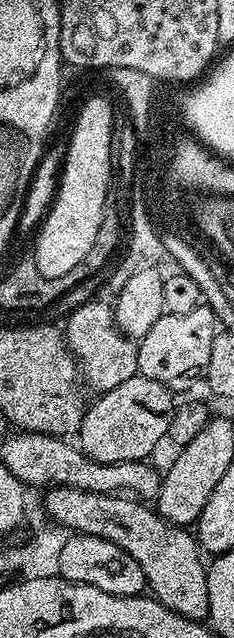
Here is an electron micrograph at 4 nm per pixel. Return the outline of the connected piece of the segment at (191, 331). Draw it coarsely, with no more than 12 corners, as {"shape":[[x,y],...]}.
{"shape":[[165,312],[138,373],[180,394],[204,377],[218,320]]}

